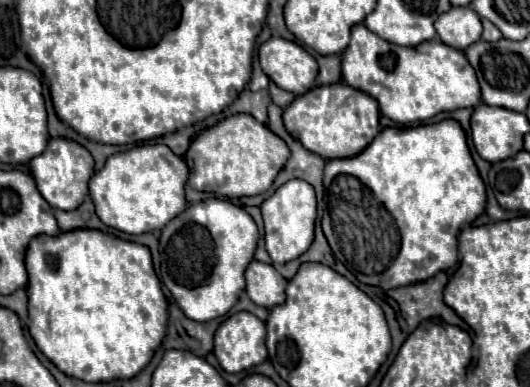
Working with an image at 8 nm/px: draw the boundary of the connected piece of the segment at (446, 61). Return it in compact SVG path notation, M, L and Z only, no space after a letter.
M364 24L352 28L348 48L342 52L342 78L372 98L376 98L380 113L394 122L420 122L438 112L456 108L472 108L480 102L480 86L474 68L462 50L446 46L440 40L426 40L418 46L392 46Z

